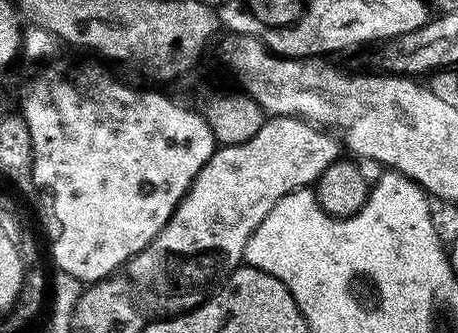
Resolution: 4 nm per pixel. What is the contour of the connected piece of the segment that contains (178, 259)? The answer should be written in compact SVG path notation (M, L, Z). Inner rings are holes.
M273 116L261 125L251 140L238 146L214 149L207 164L203 164L199 176L195 176L189 191L175 208L171 220L167 220L165 227L157 233L155 240L151 240L151 244L147 244L147 248L129 259L127 277L134 291L142 299L168 298L164 313L169 316L184 314L200 306L202 295L218 281L217 273L221 266L225 272L232 272L242 265L247 240L251 240L255 228L263 224L267 212L271 212L271 208L275 208L283 196L312 187L323 176L325 169L338 161L340 154L337 153L342 153L343 146L329 134L332 133L328 129L318 128L302 118Z

